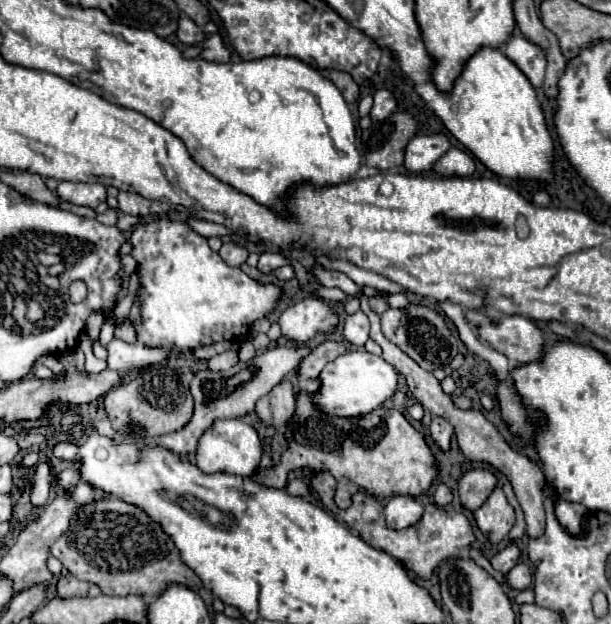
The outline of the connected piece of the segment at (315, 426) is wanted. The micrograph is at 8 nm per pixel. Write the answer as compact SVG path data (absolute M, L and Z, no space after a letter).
M299 392L297 410L293 422L285 430L285 438L289 448L281 456L281 462L271 470L257 472L255 480L269 488L285 488L287 470L301 470L305 466L311 470L329 470L337 480L334 500L341 510L351 506L351 498L359 490L377 498L425 494L439 474L425 436L395 408L379 406L355 418L329 418L311 404L307 392Z

